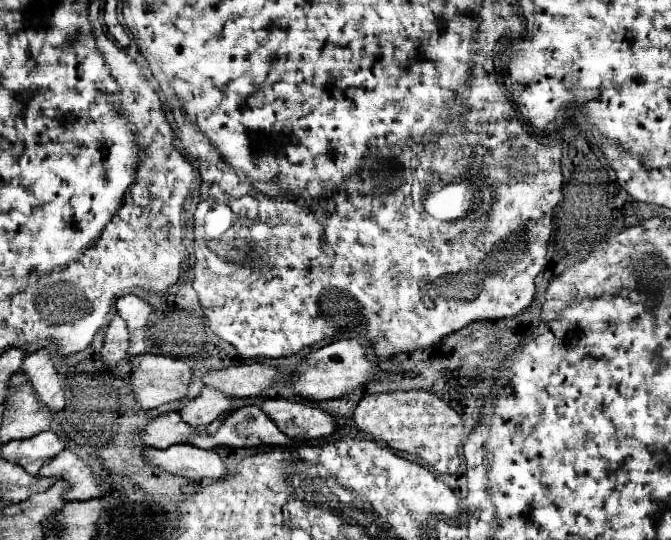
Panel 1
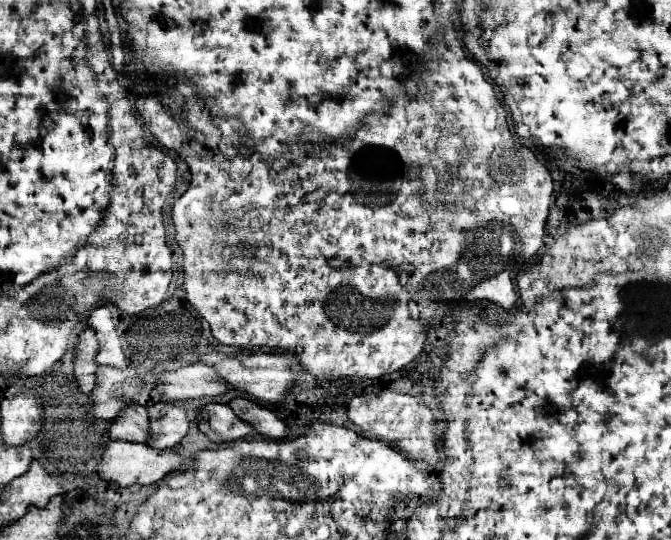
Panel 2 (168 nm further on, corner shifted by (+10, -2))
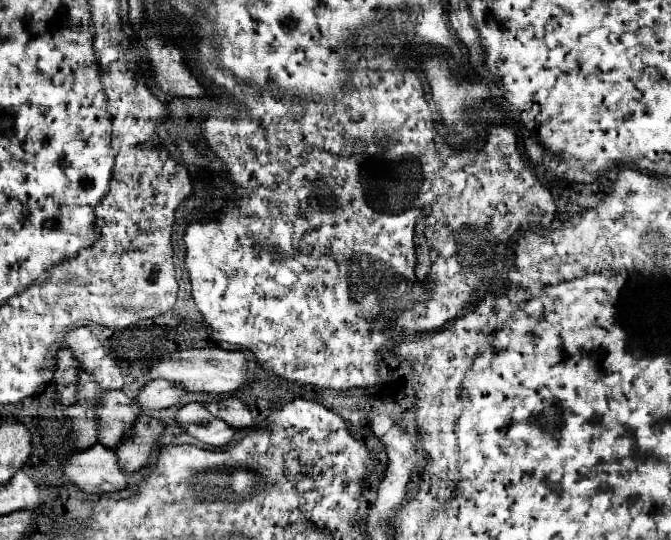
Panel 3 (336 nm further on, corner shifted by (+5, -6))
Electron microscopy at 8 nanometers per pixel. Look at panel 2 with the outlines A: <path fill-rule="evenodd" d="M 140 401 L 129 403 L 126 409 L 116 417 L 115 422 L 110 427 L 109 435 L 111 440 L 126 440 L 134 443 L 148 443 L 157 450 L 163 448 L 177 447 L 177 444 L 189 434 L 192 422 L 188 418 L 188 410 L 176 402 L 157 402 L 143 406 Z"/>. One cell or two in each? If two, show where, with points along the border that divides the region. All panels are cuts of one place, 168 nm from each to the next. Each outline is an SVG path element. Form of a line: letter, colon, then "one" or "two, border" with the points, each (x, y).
A: two, border (147, 406), (150, 433), (147, 442)

